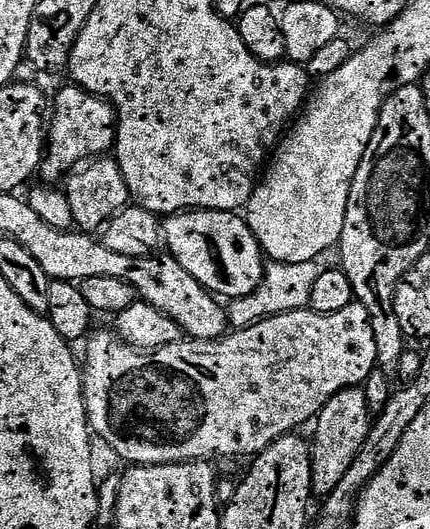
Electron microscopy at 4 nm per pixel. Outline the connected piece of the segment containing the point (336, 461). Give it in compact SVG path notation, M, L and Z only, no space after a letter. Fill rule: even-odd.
M362 387L342 388L325 402L313 424L315 440L311 449L311 487L316 493L331 494L342 485L345 474L349 474L349 466L353 466L357 454L367 447L371 439L372 423L373 413Z

